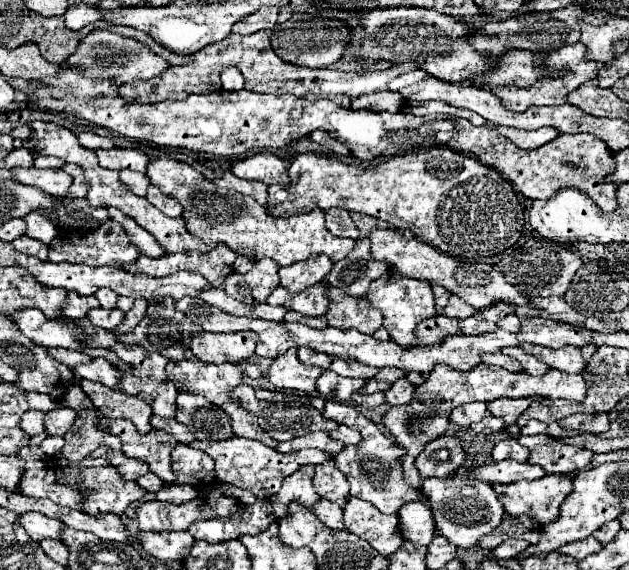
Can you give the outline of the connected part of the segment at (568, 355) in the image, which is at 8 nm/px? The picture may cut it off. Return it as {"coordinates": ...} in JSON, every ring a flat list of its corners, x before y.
{"coordinates":[[523,343,519,347,525,349,527,353,535,355,539,361,549,365,551,369,559,369,563,373,581,373,585,369,585,361,581,357,579,347,567,345,563,349,547,349,547,347,531,345,531,343]]}

